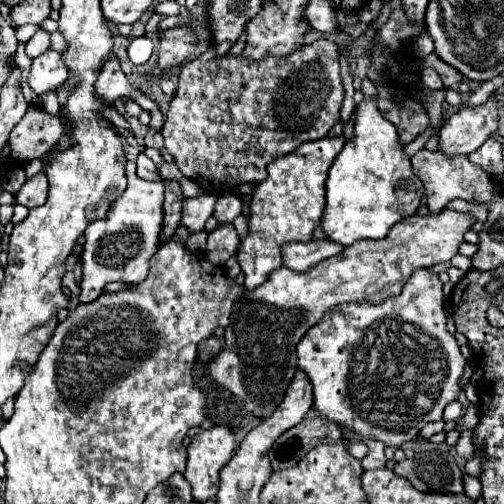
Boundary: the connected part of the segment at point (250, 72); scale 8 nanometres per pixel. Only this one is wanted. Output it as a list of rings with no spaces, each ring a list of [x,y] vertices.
[[[318,39],[310,45],[304,45],[302,49],[298,49],[298,53],[290,53],[290,57],[266,57],[266,61],[246,61],[246,57],[232,57],[232,55],[206,55],[204,53],[192,61],[188,61],[182,71],[180,71],[180,81],[178,81],[178,91],[174,95],[174,99],[170,101],[170,109],[168,109],[168,117],[166,123],[162,127],[162,135],[164,135],[164,145],[170,151],[170,155],[174,155],[178,169],[182,171],[182,175],[186,175],[188,179],[196,181],[206,193],[212,195],[224,195],[226,189],[230,191],[230,187],[236,187],[240,183],[260,183],[268,177],[266,173],[266,165],[286,153],[290,153],[296,145],[302,145],[306,141],[316,141],[326,137],[326,133],[340,123],[340,107],[344,101],[344,87],[340,81],[340,65],[338,65],[338,45],[328,41],[328,39]]]

